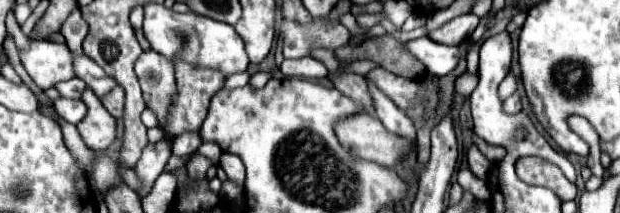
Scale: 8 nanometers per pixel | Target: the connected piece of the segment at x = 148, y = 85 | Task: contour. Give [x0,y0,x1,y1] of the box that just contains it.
[135,50,175,128]

